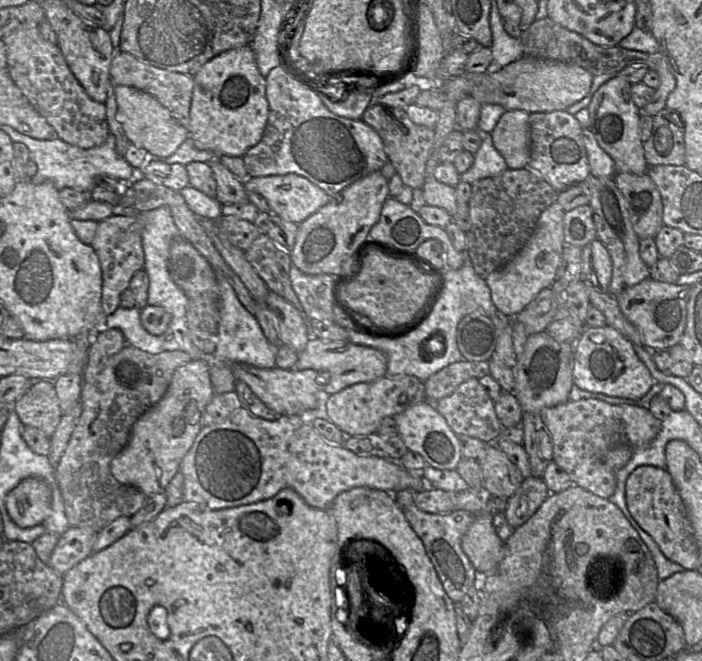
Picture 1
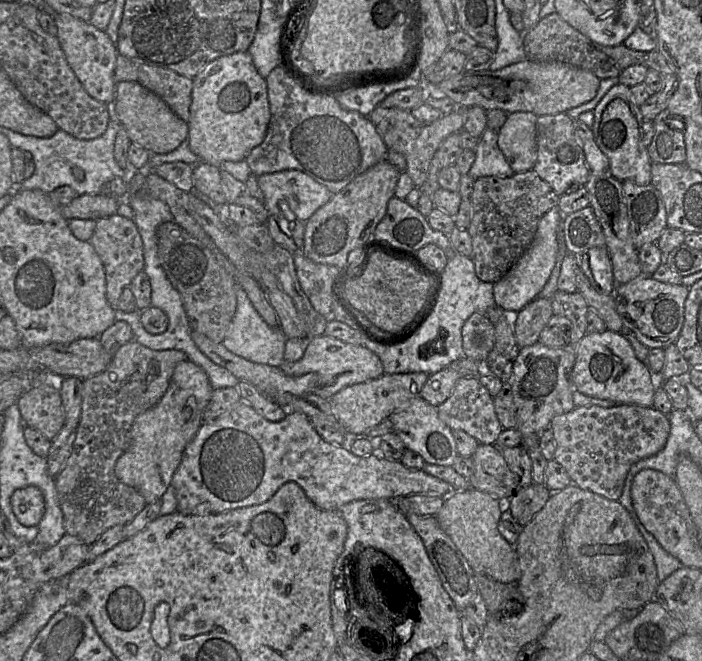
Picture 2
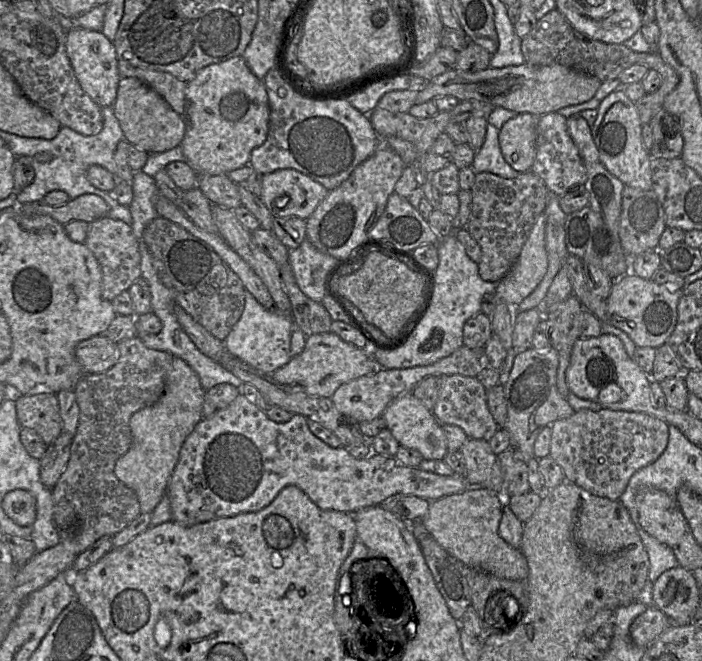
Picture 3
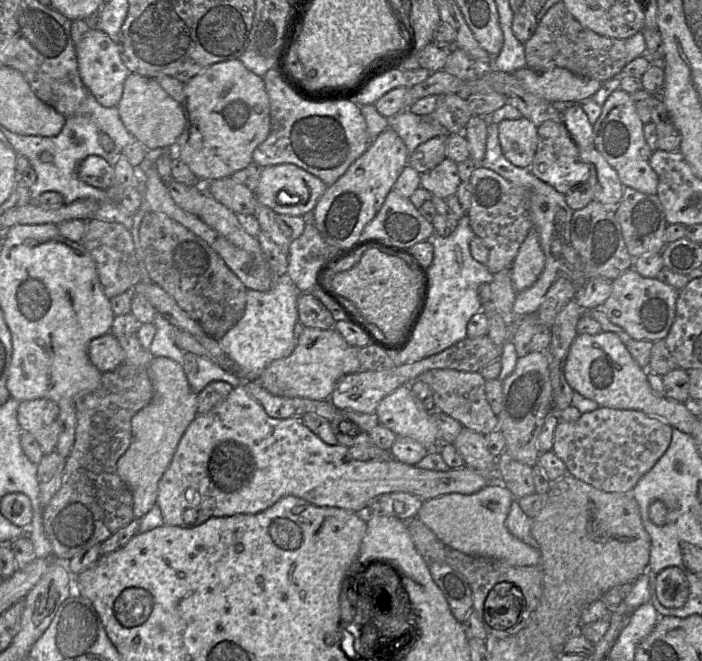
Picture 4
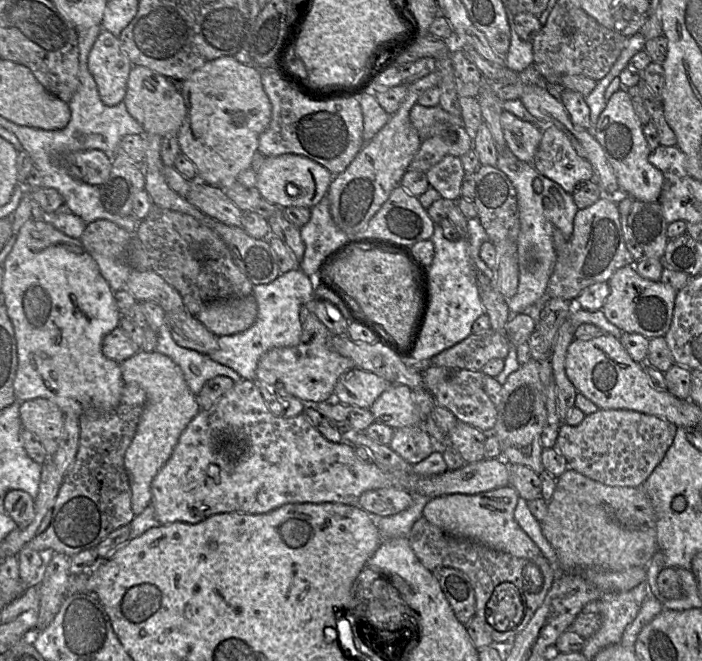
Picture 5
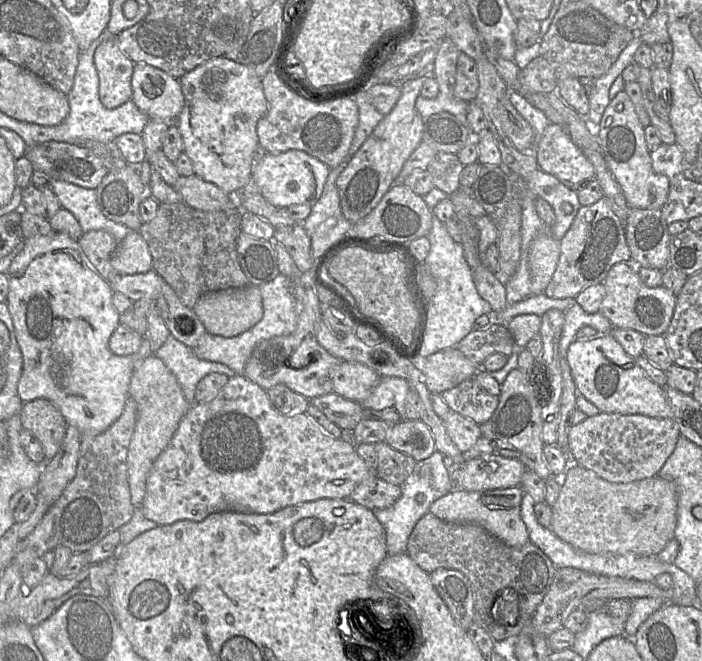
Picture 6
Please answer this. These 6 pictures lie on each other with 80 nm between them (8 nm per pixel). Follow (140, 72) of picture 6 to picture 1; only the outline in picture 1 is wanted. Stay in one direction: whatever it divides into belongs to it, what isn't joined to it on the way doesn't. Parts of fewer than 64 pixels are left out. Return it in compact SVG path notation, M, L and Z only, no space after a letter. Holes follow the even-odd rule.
M115 85L114 95L117 104L117 119L131 144L143 148L149 158L171 156L189 137L188 130L179 124L170 112L152 95L130 86Z

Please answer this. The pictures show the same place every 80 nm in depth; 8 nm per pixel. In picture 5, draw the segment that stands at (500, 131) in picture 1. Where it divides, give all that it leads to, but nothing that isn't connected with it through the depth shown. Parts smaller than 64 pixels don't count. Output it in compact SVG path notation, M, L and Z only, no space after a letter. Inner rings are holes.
M505 110L500 115L500 123L512 154L522 162L532 163L544 125L525 122Z

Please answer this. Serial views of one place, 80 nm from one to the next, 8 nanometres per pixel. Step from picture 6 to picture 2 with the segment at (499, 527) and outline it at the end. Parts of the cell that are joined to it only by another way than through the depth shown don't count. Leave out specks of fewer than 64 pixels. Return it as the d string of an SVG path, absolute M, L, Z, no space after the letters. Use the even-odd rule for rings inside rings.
M468 488L454 491L447 497L444 497L443 506L435 517L441 529L451 538L475 574L483 574L501 583L517 583L521 577L518 557L514 546L509 544L498 531L500 516L500 501L498 499L482 491Z

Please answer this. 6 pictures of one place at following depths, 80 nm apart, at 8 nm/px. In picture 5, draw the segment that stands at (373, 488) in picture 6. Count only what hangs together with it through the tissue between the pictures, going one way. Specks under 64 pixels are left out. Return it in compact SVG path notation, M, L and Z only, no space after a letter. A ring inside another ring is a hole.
M388 487L363 492L357 505L371 516L387 517L407 509L412 500L409 492Z

